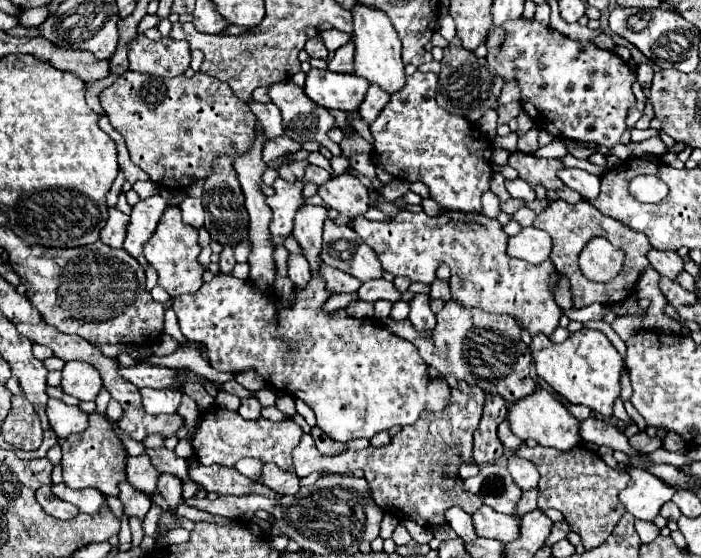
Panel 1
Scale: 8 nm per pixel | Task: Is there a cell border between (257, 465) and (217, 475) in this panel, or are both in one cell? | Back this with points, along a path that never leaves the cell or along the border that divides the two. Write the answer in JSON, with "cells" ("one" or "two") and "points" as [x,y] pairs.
{"cells":"two","points":[[235,467],[235,470],[237,470],[237,472],[240,472],[243,476],[246,476],[246,479],[252,480],[254,484]]}

